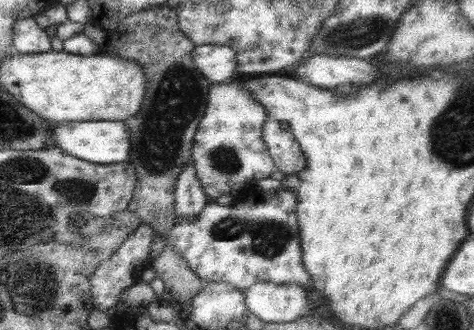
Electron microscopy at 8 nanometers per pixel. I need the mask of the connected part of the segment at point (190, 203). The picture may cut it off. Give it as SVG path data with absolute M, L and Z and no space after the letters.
M190 160L184 165L182 173L176 179L174 213L178 217L178 222L193 220L211 201L202 189L202 183L196 177L196 169L194 169L194 163L192 162Z

